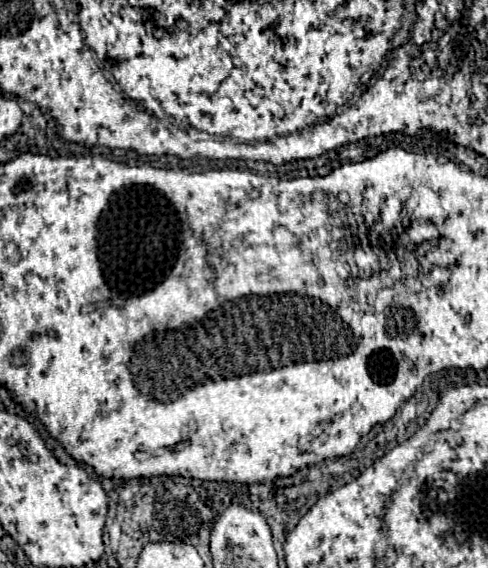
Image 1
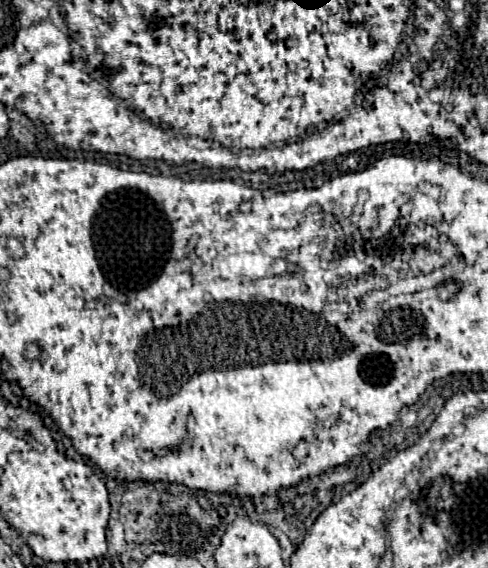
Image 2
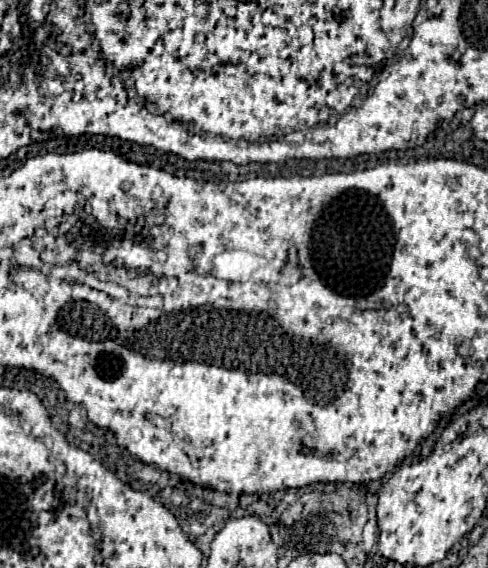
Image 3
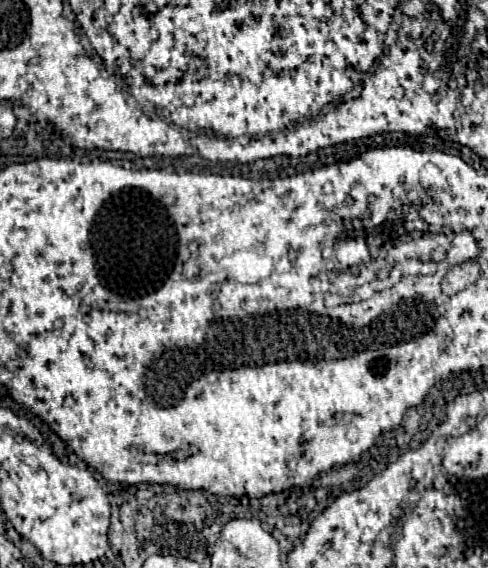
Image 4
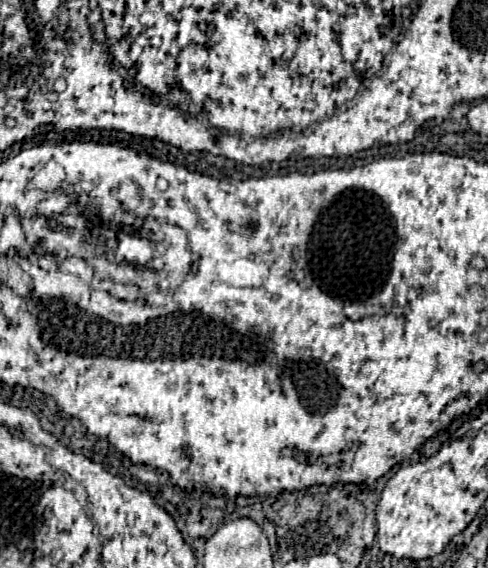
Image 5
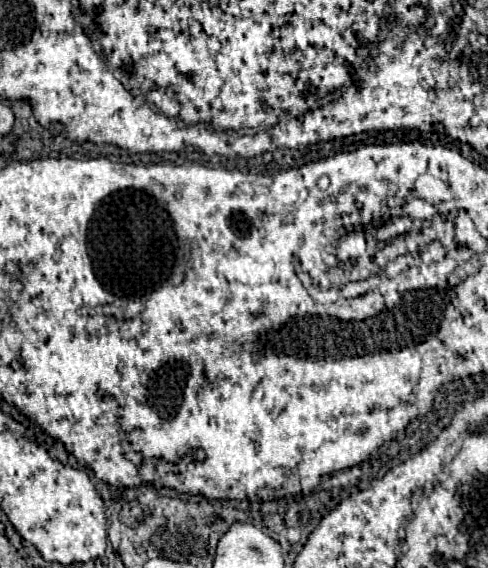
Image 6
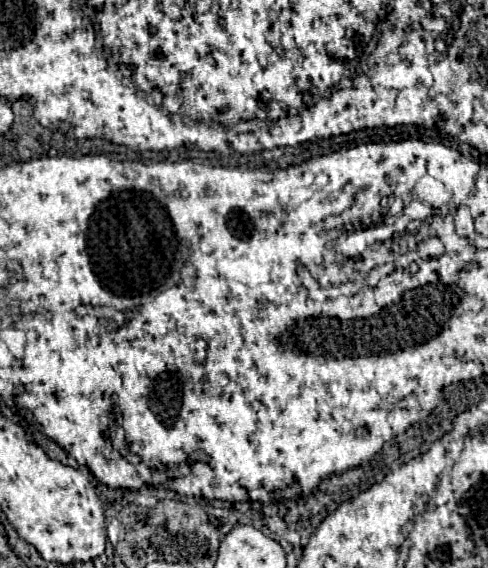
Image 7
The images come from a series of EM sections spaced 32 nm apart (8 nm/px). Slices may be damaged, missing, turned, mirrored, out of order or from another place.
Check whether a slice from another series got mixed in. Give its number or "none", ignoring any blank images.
none

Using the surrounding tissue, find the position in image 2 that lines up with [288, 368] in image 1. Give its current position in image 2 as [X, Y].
[267, 367]

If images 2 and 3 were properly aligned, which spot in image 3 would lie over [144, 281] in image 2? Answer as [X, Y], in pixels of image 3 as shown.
[339, 288]

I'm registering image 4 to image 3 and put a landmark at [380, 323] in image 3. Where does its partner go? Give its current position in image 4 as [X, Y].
[107, 323]

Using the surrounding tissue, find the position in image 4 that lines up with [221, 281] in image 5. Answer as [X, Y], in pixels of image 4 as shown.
[268, 279]

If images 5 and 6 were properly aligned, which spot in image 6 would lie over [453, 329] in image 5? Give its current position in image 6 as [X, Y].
[39, 329]

